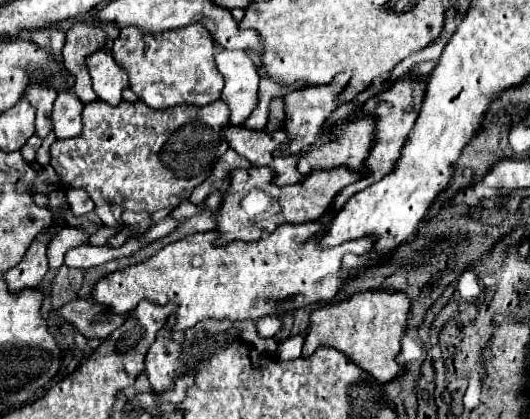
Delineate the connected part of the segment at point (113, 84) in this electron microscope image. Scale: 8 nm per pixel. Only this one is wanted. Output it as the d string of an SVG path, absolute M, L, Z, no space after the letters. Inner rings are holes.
M101 49L89 57L89 75L93 89L101 101L117 105L123 101L123 89L129 87L129 75L123 67L117 67L113 53Z

